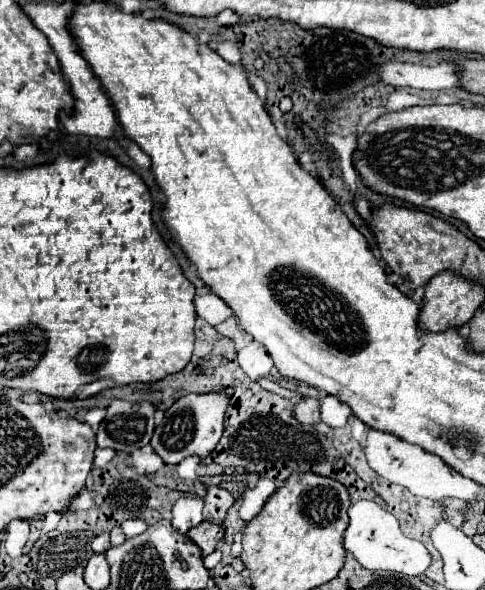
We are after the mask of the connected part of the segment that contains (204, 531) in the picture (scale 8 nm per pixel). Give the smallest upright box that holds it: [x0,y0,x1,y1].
[187,521,225,555]

